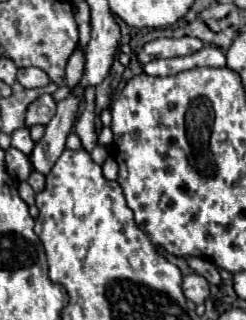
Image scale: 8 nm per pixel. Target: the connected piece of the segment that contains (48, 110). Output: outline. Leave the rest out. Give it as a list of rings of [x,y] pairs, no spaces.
[[[42,95],[28,107],[26,125],[28,127],[32,127],[36,123],[46,125],[54,113],[56,113],[56,101],[52,99],[52,95]]]

